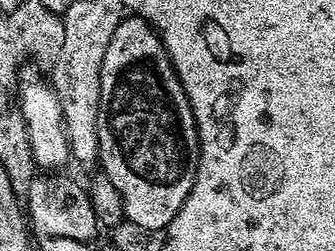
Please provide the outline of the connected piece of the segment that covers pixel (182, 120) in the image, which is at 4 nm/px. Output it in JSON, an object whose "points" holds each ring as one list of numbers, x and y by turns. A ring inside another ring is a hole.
{"points":[[124,16,121,24,117,24,117,32,113,32,113,40,109,40,109,48,105,52,105,64,101,64,101,108,97,116,97,140,99,141,98,165,101,167,101,173,109,176,109,180,113,180,113,184,117,187,117,192,121,192,124,219,137,224,142,230,148,232,154,232,154,230,159,230,159,232,166,231,167,225,173,220,173,216,177,216,177,212,181,212,181,204,185,204,185,200,195,183,199,133,195,127,193,108,189,104,187,93,177,76,177,72,169,60,167,50,163,47,163,41,159,39,159,33,155,31,150,22,146,22,144,18],[122,102,127,102,127,150,123,150,123,142,119,139,118,134,119,126,115,123,119,118,119,105]]}

